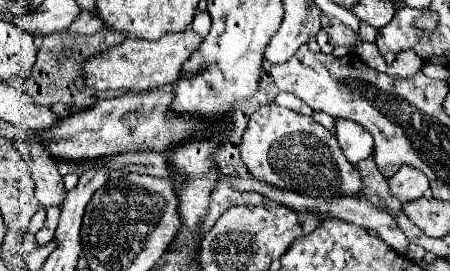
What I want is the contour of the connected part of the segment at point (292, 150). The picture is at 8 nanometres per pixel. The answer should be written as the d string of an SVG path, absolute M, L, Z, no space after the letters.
M274 103L260 107L250 117L240 143L240 155L254 179L266 181L278 189L322 199L360 197L362 191L362 175L346 161L334 133L318 125L312 117Z

